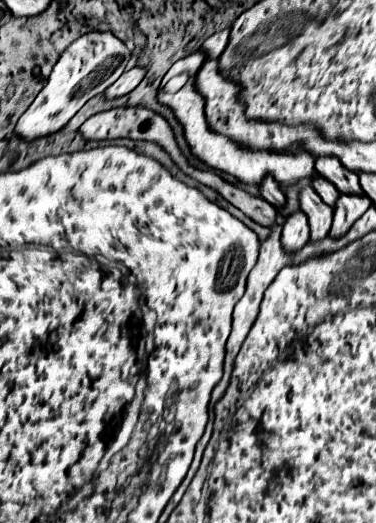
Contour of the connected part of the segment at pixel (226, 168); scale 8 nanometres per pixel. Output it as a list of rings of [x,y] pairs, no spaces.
[[[197,51],[193,55],[187,55],[183,59],[179,59],[177,63],[173,63],[173,67],[167,71],[167,73],[189,73],[189,81],[177,91],[177,93],[163,93],[159,95],[159,103],[161,105],[169,105],[177,117],[177,121],[183,125],[183,131],[185,131],[185,139],[191,147],[191,153],[201,159],[205,165],[217,169],[217,171],[223,171],[227,175],[233,175],[237,177],[239,181],[247,183],[247,185],[255,185],[259,187],[261,185],[261,179],[265,175],[273,175],[273,179],[277,179],[277,183],[281,183],[281,187],[289,187],[289,185],[295,185],[297,181],[309,177],[313,173],[313,155],[309,155],[307,151],[299,151],[299,149],[293,149],[293,151],[247,151],[239,145],[235,145],[229,137],[225,135],[219,135],[219,133],[213,133],[205,121],[205,115],[203,115],[203,107],[205,107],[205,99],[195,91],[195,75],[199,71],[199,67],[203,65],[205,61],[205,53],[203,51]]]

